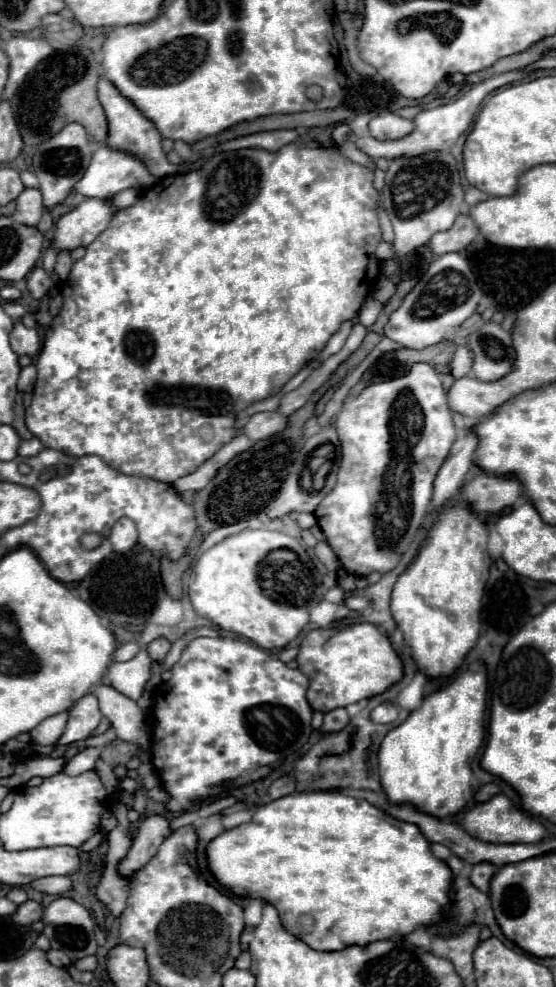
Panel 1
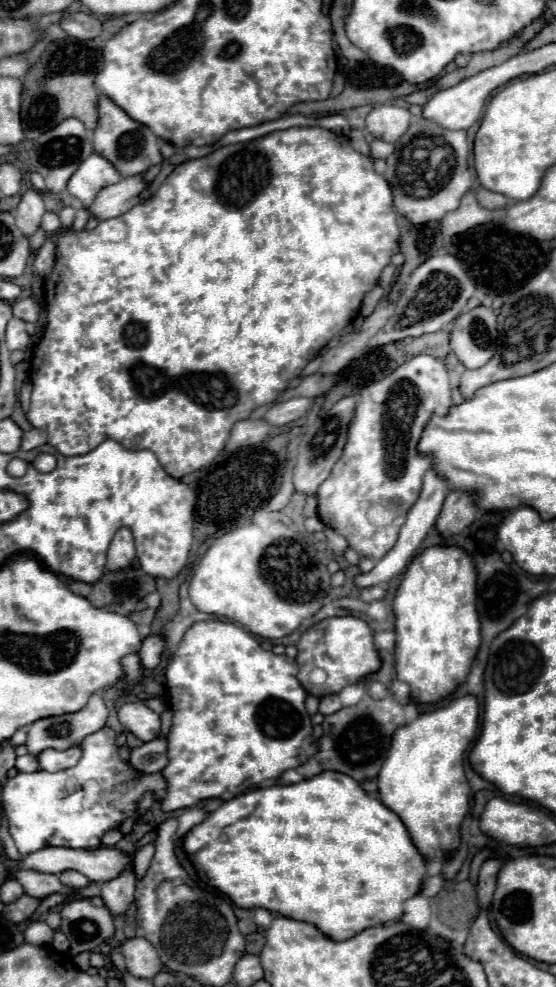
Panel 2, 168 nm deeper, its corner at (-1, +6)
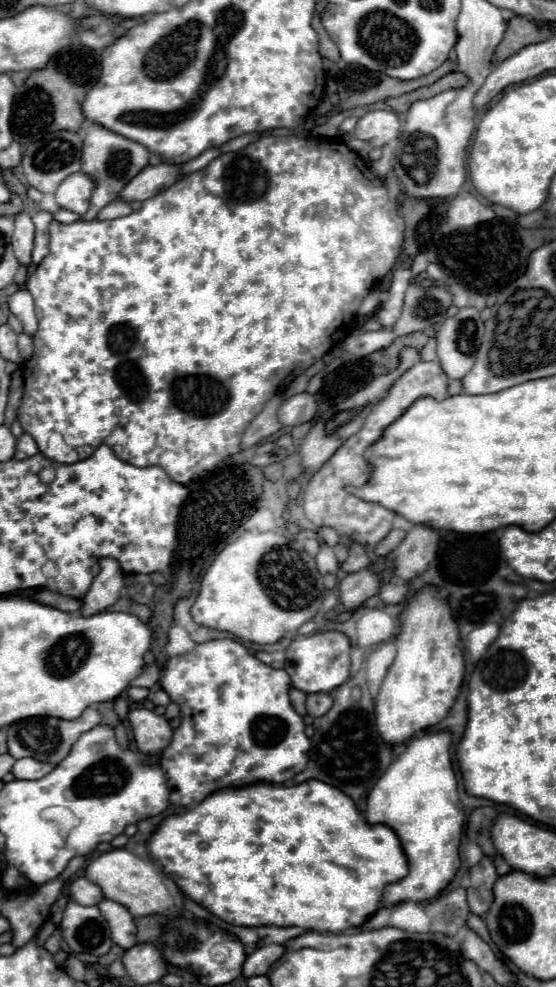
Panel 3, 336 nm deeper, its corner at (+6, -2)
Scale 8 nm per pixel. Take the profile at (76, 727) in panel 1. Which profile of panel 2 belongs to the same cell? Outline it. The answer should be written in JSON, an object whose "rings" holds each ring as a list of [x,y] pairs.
{"rings":[[[92,694],[88,704],[72,714],[42,718],[30,724],[26,748],[30,754],[40,754],[46,748],[64,750],[80,744],[88,734],[104,728],[108,708],[100,694]]]}

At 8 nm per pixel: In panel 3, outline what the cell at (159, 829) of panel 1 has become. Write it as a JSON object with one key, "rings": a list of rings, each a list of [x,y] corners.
{"rings":[[[103,900],[97,906],[101,908],[101,914],[105,916],[105,920],[109,920],[113,942],[117,946],[123,946],[123,950],[135,946],[137,944],[137,940],[135,940],[137,928],[135,928],[135,922],[133,922],[133,916],[129,914],[129,910],[113,900]]]}

